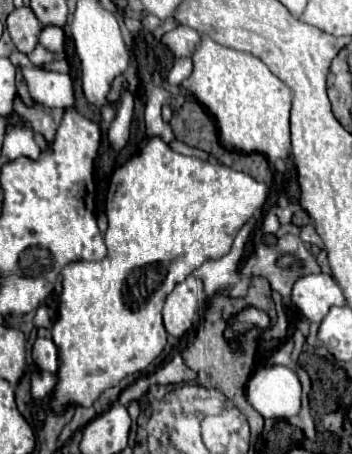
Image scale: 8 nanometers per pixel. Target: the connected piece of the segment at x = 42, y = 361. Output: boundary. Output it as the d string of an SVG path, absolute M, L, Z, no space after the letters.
M37 338L31 354L33 354L33 362L43 372L55 372L59 368L59 354L57 354L57 346L53 340Z

